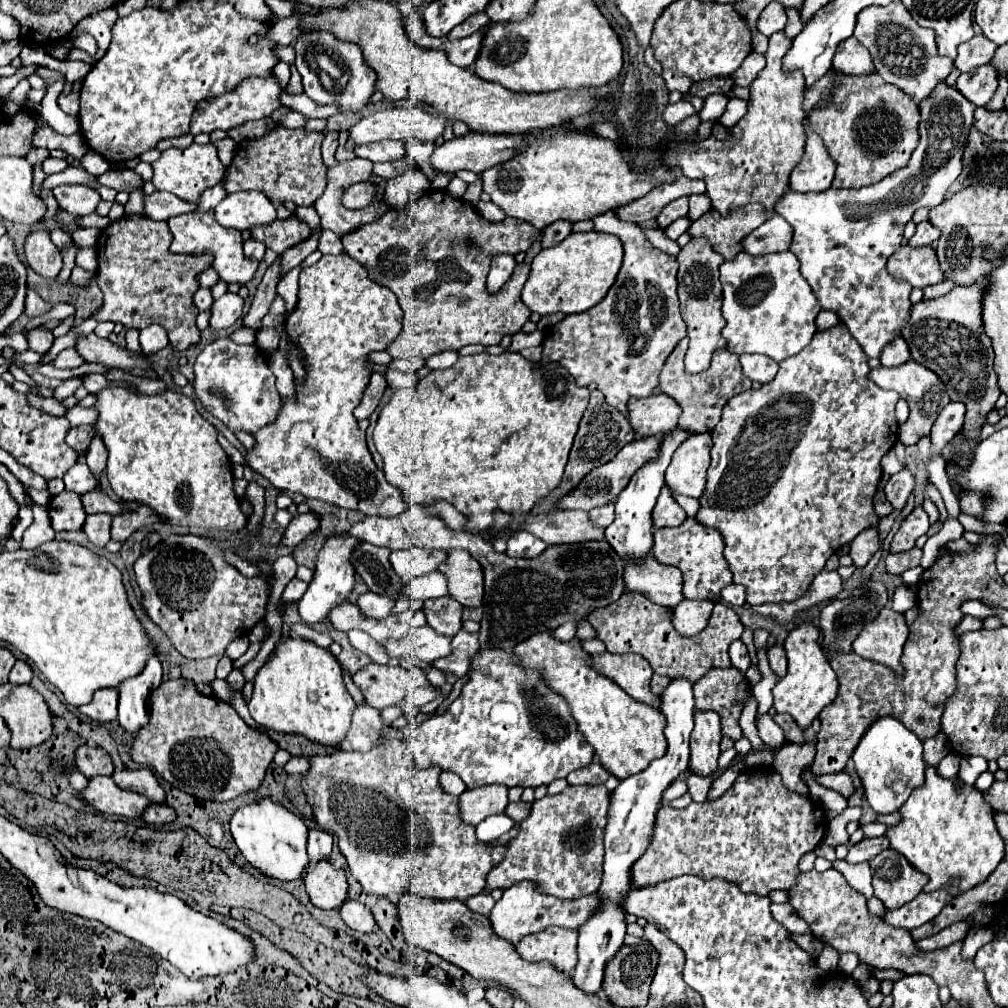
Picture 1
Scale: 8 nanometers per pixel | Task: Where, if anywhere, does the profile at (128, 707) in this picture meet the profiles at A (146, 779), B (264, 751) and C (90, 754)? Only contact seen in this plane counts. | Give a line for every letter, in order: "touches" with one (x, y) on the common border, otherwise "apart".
A: apart
B: touches (149, 708)
C: apart

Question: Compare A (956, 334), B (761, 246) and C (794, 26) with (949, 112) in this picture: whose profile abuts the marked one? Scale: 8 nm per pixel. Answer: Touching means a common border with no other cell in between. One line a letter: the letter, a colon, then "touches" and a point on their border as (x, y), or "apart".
A: touches (908, 321)
B: touches (789, 226)
C: apart

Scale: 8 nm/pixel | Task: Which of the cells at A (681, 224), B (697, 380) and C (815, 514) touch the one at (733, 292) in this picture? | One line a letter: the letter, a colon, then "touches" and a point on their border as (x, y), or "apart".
A: apart
B: touches (731, 351)
C: touches (800, 350)

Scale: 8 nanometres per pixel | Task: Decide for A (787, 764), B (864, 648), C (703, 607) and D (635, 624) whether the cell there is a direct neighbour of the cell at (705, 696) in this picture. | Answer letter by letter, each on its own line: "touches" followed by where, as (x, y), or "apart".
A: apart
B: apart
C: apart
D: touches (709, 669)

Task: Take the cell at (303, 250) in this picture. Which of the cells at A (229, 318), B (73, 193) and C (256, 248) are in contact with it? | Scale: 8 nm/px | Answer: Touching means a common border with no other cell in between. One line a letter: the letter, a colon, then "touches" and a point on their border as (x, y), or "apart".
A: apart
B: apart
C: apart

